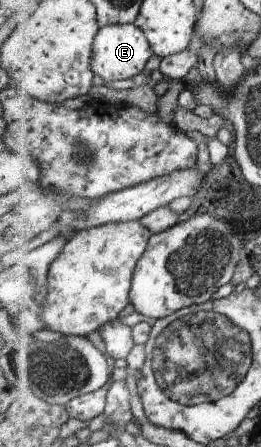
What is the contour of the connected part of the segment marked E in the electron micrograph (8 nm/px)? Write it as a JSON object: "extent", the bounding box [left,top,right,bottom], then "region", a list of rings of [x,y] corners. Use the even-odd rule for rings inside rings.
{"extent":[92,24,154,81],"region":[[[110,24],[101,27],[93,43],[92,71],[105,81],[128,79],[142,73],[154,55],[145,32],[134,24]]]}

